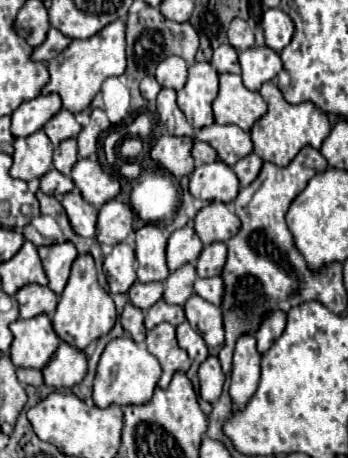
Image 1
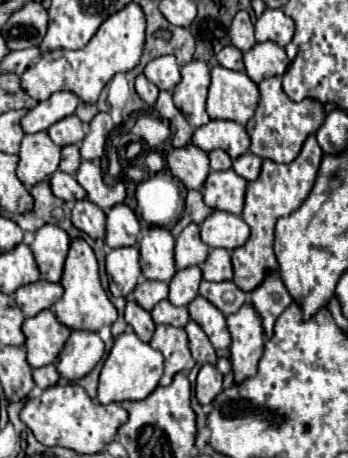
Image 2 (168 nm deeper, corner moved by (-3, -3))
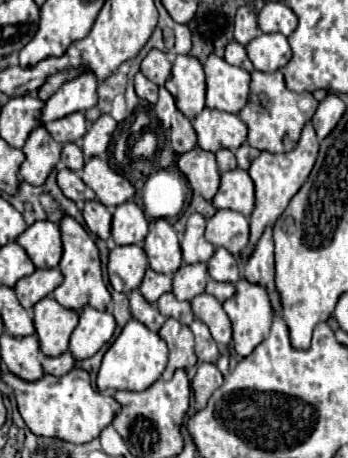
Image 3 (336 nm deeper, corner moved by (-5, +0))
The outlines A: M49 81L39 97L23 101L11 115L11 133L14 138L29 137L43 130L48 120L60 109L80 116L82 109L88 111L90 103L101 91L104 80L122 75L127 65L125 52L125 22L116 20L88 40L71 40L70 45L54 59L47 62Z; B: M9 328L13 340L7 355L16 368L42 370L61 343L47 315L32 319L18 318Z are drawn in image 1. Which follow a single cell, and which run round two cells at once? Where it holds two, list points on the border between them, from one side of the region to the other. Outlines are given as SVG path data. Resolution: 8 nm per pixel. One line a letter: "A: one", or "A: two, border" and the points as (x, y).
A: two, border (40, 94), (53, 92), (59, 97), (62, 107)
B: one

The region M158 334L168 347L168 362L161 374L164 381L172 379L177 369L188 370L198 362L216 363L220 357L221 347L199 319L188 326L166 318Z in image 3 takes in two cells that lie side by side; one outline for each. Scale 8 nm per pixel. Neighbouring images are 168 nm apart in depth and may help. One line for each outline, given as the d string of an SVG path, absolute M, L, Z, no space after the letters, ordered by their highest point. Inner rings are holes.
M166 318L158 334L168 347L168 362L165 371L161 374L164 381L172 379L177 369L188 370L198 364L194 352L194 336L188 325Z
M194 319L189 325L194 336L194 352L198 362L216 363L221 354L221 347L214 341L207 325Z

